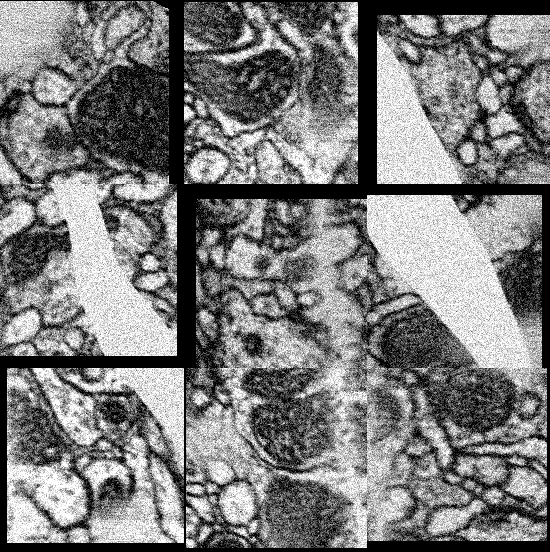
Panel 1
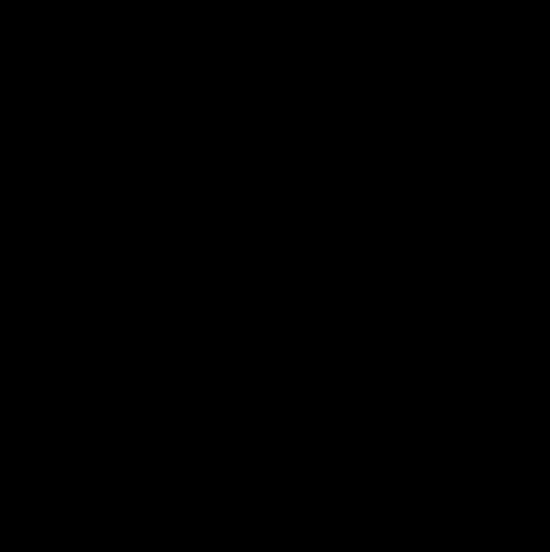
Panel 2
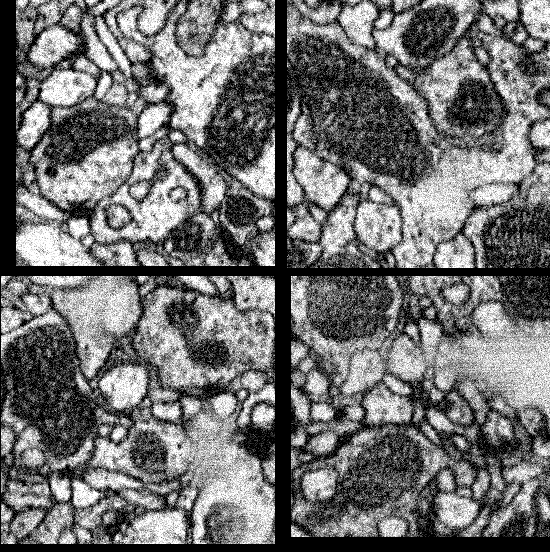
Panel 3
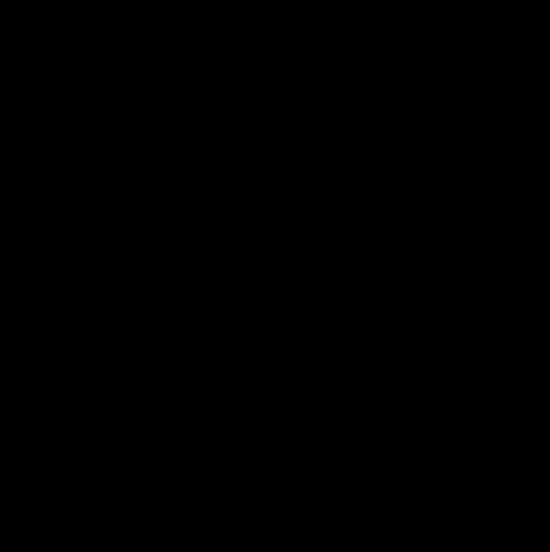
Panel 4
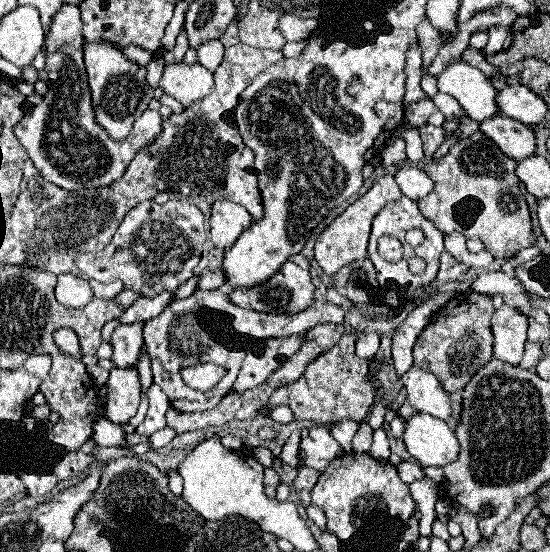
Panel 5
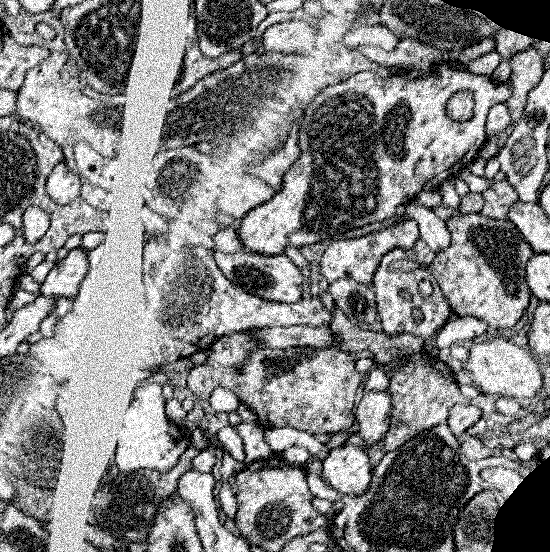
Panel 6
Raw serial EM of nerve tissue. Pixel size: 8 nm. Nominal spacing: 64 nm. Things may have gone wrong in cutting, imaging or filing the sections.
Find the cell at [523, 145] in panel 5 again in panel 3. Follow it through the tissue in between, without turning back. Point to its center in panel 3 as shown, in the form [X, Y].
[66, 88]

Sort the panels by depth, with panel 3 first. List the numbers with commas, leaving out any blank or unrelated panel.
3, 6, 1, 5

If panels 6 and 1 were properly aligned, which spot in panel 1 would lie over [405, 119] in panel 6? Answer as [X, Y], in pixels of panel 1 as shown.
[264, 376]

